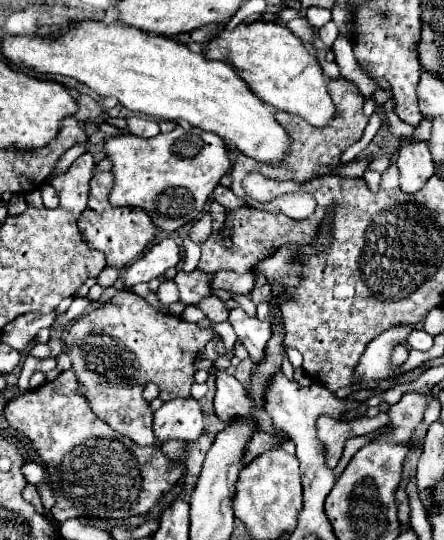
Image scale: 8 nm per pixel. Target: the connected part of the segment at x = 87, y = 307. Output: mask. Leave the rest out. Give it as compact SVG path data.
M88 297L74 298L68 310L64 313L64 318L59 329L62 330L69 321L76 319L83 313L90 313L100 307L99 302L91 302Z

